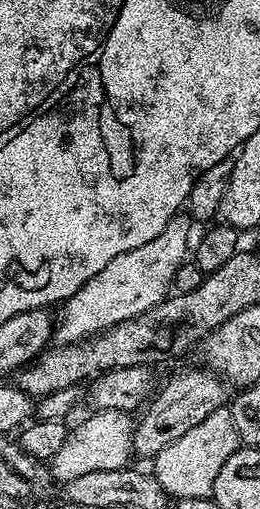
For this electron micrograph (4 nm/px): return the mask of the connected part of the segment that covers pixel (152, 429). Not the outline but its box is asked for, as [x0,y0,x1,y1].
[133,368,231,458]

